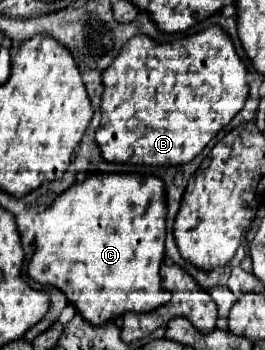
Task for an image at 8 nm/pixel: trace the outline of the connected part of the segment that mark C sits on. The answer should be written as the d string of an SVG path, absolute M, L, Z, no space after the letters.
M91 173L83 183L75 183L71 189L67 189L65 193L61 193L55 203L37 217L35 221L35 253L29 261L27 267L27 275L41 283L41 285L53 285L59 291L65 293L67 301L77 309L77 313L85 319L91 321L91 325L103 325L123 313L149 313L151 309L159 309L159 305L165 305L167 301L171 301L171 293L161 289L161 277L159 277L159 267L163 263L165 257L165 215L167 215L167 205L165 205L165 191L163 191L163 181L153 177L153 175L117 175L117 173Z

